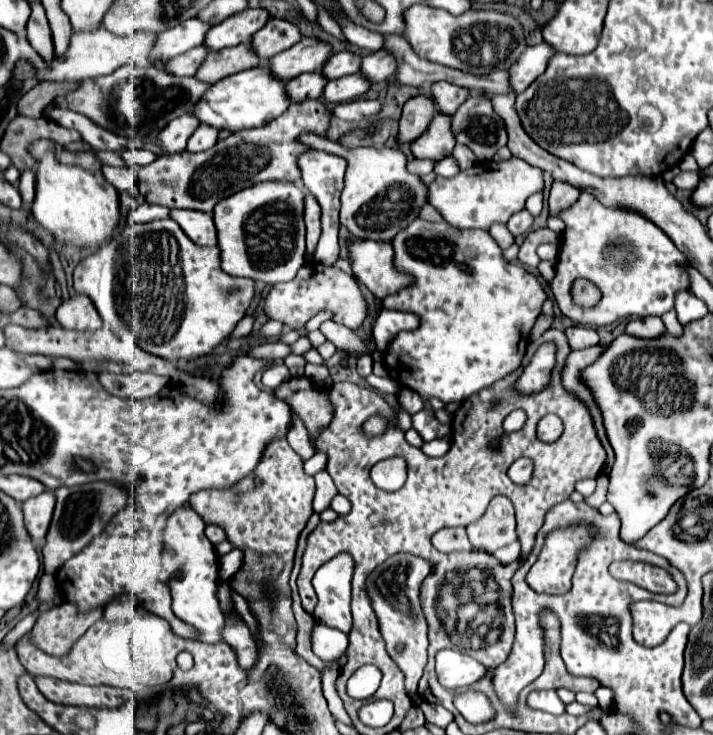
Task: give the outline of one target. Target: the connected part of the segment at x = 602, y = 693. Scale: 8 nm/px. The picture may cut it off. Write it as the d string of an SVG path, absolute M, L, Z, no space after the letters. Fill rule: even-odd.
M599 686L597 690L595 690L595 696L597 696L597 700L599 700L599 708L601 710L611 710L611 706L613 706L613 692L609 690L609 688L605 688L605 686Z

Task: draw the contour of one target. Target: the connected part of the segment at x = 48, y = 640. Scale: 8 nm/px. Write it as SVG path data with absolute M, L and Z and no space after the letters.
M63 602L43 612L29 634L33 643L45 653L57 657L66 656L71 650L71 644L75 644L75 640L101 618L101 608L79 614L73 604Z

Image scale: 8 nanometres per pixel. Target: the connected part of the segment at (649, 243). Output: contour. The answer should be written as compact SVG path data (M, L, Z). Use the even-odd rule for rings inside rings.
M581 192L579 200L561 210L557 218L565 222L565 230L561 236L551 292L561 314L573 322L599 328L629 316L663 316L673 308L675 294L689 290L689 274L683 268L689 260L673 240L643 214L603 206L593 194ZM577 278L585 278L599 288L601 300L593 308L583 308L573 302L569 286Z

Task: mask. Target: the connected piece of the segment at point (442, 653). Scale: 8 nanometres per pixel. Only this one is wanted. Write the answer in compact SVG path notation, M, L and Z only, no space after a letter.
M439 650L435 656L437 678L445 688L469 688L485 674L485 668L457 650Z

